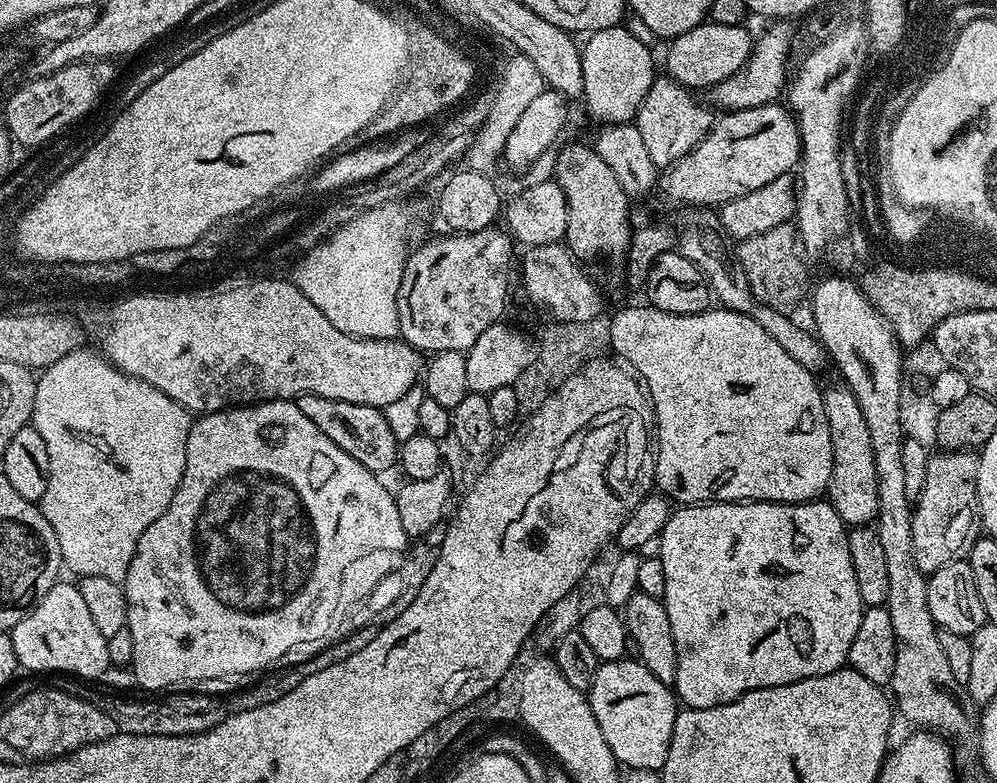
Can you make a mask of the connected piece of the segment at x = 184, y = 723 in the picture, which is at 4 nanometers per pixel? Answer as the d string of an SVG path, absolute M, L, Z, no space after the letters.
M364 624L357 632L349 631L341 640L337 640L327 649L316 655L312 659L302 663L302 670L294 670L290 667L290 674L284 673L284 678L279 680L275 674L266 678L264 690L260 688L254 694L245 694L242 690L242 698L238 700L238 710L222 710L220 714L154 714L154 698L144 698L144 700L131 700L128 696L119 696L118 693L112 692L109 696L99 697L98 703L100 708L114 718L117 729L130 734L146 734L147 736L189 736L210 730L218 726L226 717L238 714L242 710L254 710L254 706L262 706L282 698L282 694L290 694L298 682L310 678L310 674L318 674L318 670L326 670L326 666L334 666L334 662L342 662L342 658L350 658L350 654L355 654L357 650L362 650L365 646L370 646L376 637L377 625Z

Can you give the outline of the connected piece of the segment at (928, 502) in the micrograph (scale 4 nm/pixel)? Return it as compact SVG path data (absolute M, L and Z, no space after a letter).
M940 450L929 455L926 482L922 494L912 510L912 541L914 566L925 574L938 571L950 562L967 560L976 540L981 539L980 509L976 502L976 479L980 465L977 453L972 450L949 452Z

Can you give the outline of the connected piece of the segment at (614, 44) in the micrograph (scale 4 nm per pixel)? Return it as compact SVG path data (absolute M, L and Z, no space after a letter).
M623 25L593 32L585 40L587 42L583 43L580 54L584 78L582 105L584 104L589 116L598 121L598 124L629 123L645 100L645 96L656 77L652 54L648 48L650 46Z

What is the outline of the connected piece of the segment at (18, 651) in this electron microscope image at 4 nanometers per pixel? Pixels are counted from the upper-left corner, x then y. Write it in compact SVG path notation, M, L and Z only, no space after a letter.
M75 583L53 584L51 590L41 596L27 614L10 629L10 635L14 642L16 663L21 669L29 668L32 672L73 672L74 675L85 676L88 680L102 675L106 670L109 671L110 665L106 654L108 638L101 634L98 626L94 626L94 621L90 619L90 610Z

